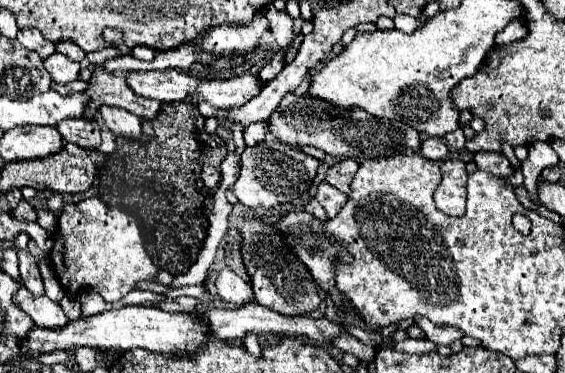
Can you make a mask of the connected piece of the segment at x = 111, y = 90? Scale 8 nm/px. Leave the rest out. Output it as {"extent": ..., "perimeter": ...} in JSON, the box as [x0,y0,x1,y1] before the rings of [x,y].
{"extent":[83,70,161,120],"perimeter":[[[97,70],[91,76],[85,94],[91,98],[91,106],[87,106],[87,114],[83,114],[85,120],[93,120],[93,114],[99,110],[101,104],[125,108],[137,114],[139,118],[155,118],[161,106],[161,102],[153,102],[149,98],[137,96],[125,84],[125,78],[121,74],[113,74],[105,70]]]}

